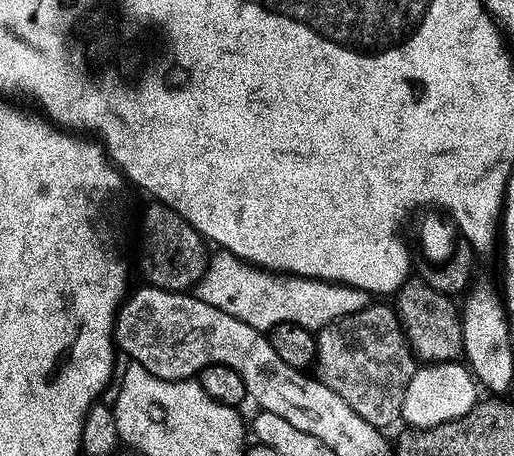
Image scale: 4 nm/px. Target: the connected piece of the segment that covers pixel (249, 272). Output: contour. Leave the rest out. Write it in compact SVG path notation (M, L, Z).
M219 250L217 254L211 258L206 276L196 288L198 299L263 333L285 323L295 323L318 333L323 327L332 327L336 321L360 313L372 303L371 296L354 287L267 271L236 258L231 251Z

